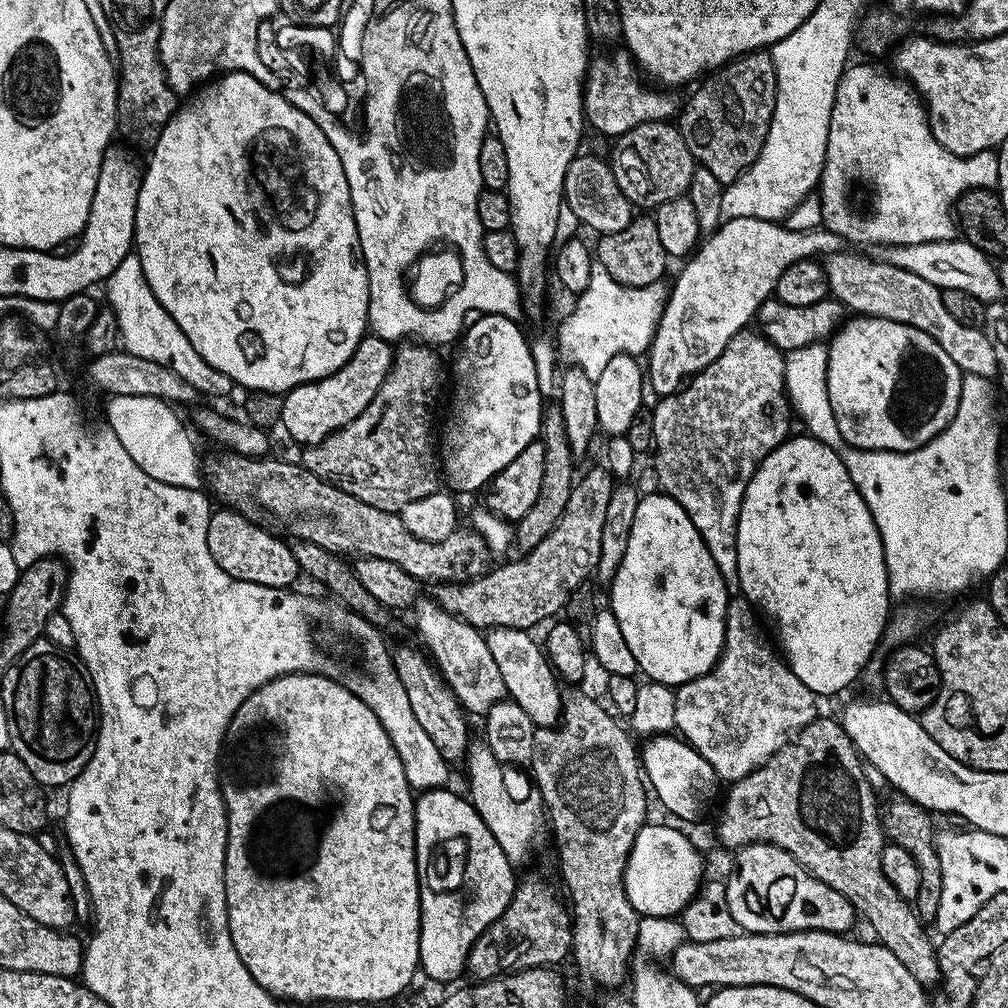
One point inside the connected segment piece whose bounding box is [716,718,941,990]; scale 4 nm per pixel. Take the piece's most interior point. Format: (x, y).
(812, 798)

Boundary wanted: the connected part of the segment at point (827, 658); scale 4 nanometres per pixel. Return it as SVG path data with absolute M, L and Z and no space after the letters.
M805 435L789 438L784 443L779 444L775 450L764 460L760 461L756 468L754 478L749 482L748 489L744 495L744 501L740 507L740 517L738 518L738 578L740 579L739 591L751 600L753 605L765 617L772 619L772 624L776 627L775 639L780 639L779 647L782 649L783 659L806 686L815 692L817 697L832 696L835 692L840 692L843 688L848 688L867 669L873 659L872 651L876 648L876 643L881 643L884 630L888 626L890 611L888 612L888 571L884 561L884 547L882 538L878 534L878 526L862 498L862 494L854 486L842 458L830 446L826 446L821 440Z

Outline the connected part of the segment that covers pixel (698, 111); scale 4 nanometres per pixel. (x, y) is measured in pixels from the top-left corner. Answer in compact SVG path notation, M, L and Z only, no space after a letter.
M768 50L745 52L723 68L717 68L704 82L685 104L683 101L678 127L697 165L710 170L720 184L730 186L758 158L770 130L776 105L772 53Z

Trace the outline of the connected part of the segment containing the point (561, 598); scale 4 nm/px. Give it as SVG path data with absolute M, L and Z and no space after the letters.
M604 466L592 468L584 477L577 479L572 485L570 502L566 502L566 510L562 510L562 518L558 518L558 526L546 534L546 538L538 546L529 549L521 560L512 560L501 568L493 567L487 574L476 580L461 584L435 585L434 599L441 608L451 616L458 616L466 623L481 630L494 628L522 628L535 629L535 624L543 620L551 621L552 615L563 613L564 603L578 590L578 586L589 583L590 577L598 566L598 558L602 554L602 525L606 519L606 506L610 506L610 494L614 487L614 477Z

